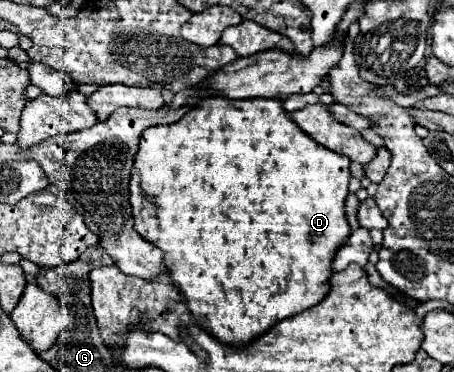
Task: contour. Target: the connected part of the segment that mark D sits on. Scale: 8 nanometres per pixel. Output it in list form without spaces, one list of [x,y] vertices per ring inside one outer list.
[[[207,97],[201,105],[193,107],[181,121],[175,125],[159,125],[149,127],[141,135],[139,153],[135,157],[135,165],[131,171],[131,207],[135,229],[155,247],[165,253],[165,263],[171,269],[173,283],[179,285],[181,293],[185,295],[185,303],[199,327],[211,333],[217,341],[223,341],[231,347],[243,347],[261,337],[269,327],[275,323],[297,315],[313,305],[317,305],[329,293],[329,279],[333,275],[331,263],[341,245],[345,245],[347,237],[351,235],[347,217],[345,217],[345,199],[349,195],[349,161],[347,157],[339,157],[339,153],[329,153],[329,149],[319,147],[311,137],[303,135],[303,131],[291,121],[291,115],[283,111],[281,101],[277,99],[243,99],[231,101],[225,97]]]

